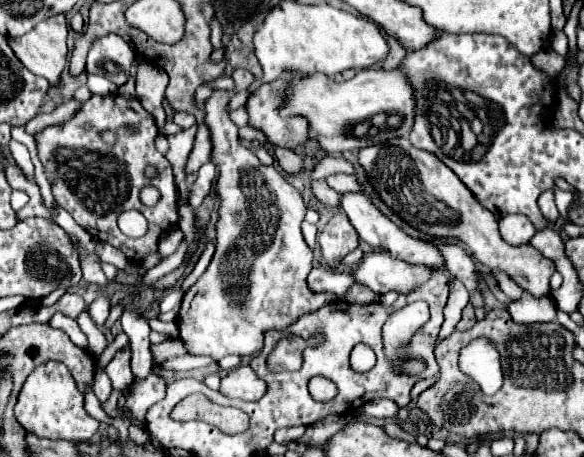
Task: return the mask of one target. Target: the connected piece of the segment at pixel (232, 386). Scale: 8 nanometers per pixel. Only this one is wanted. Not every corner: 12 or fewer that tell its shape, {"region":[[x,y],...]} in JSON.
{"region":[[249,365],[221,377],[221,393],[259,401],[267,391]]}

